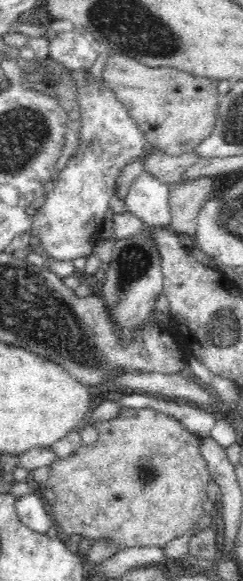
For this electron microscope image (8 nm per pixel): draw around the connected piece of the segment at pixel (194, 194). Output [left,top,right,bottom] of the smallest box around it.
[169,177,213,237]

